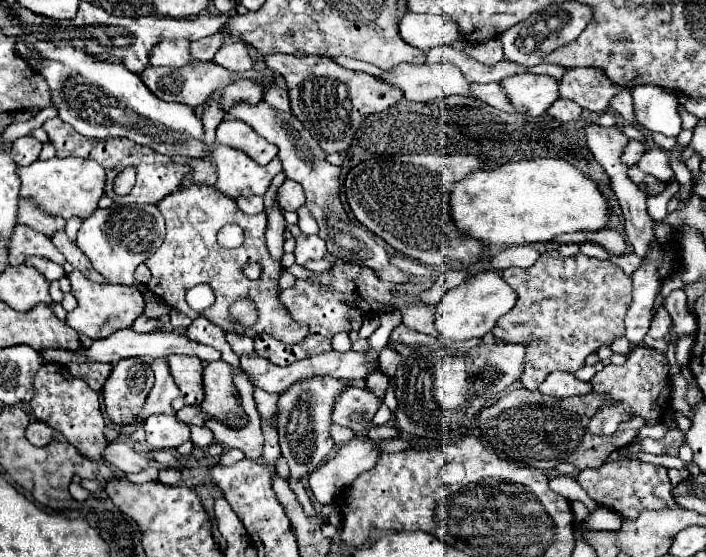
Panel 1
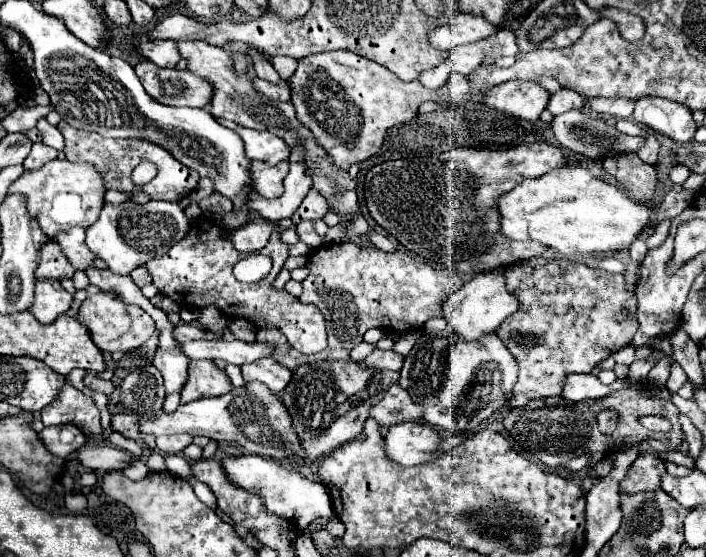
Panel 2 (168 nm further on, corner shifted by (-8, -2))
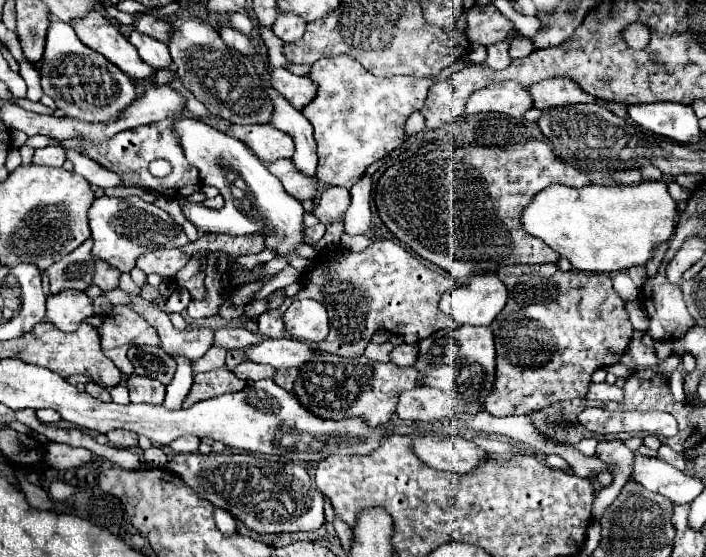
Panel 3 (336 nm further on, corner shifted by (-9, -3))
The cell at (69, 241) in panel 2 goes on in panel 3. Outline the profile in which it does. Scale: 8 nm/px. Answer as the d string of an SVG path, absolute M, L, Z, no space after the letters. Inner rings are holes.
M95 259L95 273L93 273L93 283L101 289L101 291L107 291L107 289L115 289L119 285L119 271L111 265L107 265L105 261L99 261Z

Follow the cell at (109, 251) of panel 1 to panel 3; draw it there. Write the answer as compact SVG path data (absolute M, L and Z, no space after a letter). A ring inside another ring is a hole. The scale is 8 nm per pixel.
M99 197L89 209L89 225L91 225L91 237L93 237L93 257L99 257L101 261L113 265L119 271L131 271L135 269L137 259L143 253L149 253L159 247L183 247L189 243L189 237L185 235L183 227L173 221L169 213L163 209L145 203L139 197Z

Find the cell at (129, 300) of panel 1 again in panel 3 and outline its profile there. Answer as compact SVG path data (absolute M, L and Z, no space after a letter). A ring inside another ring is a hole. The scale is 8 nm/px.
M113 305L103 325L97 329L103 353L125 373L133 373L127 351L133 345L159 345L157 331L127 305Z

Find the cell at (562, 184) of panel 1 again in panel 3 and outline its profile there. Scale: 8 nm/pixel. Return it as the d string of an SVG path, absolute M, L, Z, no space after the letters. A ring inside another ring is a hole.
M643 181L629 187L585 185L579 189L553 183L523 209L521 227L569 259L573 269L611 273L645 265L651 259L651 249L671 239L675 217L675 201L667 193L665 181Z

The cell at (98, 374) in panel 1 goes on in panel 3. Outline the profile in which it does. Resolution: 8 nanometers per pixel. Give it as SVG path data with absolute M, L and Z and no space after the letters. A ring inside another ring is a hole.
M87 383L87 389L85 389L89 395L93 395L93 397L97 397L97 399L101 399L101 401L111 401L111 395L109 395L109 391L105 389L105 387L101 387L101 385L97 385L97 383Z

